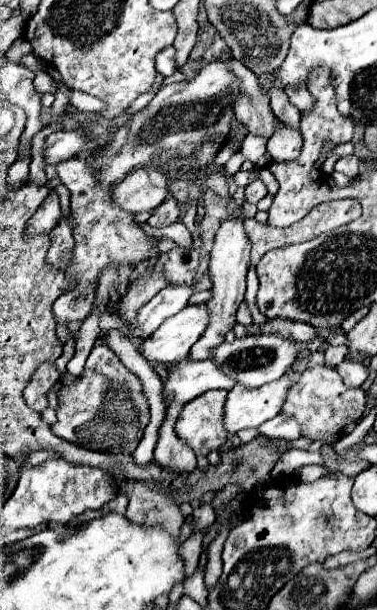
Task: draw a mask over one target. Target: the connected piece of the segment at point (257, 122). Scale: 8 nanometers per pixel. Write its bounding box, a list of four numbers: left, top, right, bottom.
[232,60,278,136]

